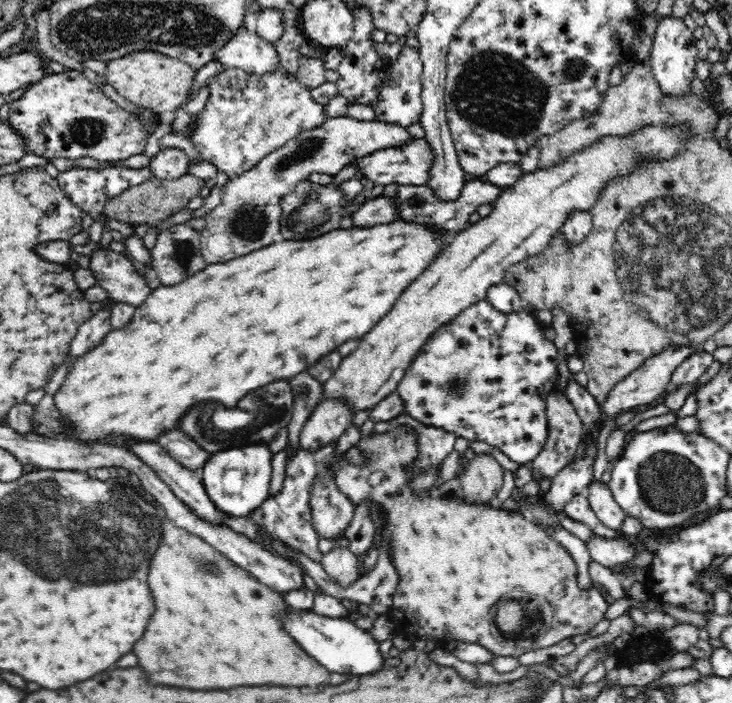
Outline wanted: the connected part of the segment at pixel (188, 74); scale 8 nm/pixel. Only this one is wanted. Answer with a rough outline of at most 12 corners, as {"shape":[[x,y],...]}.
{"shape":[[140,51],[108,61],[107,82],[167,118],[194,94],[196,70]]}

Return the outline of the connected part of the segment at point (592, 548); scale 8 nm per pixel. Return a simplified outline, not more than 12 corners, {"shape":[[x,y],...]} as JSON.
{"shape":[[592,534],[585,543],[591,558],[605,567],[638,554],[622,538]]}

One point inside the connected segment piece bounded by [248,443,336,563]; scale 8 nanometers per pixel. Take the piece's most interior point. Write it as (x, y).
(286, 514)

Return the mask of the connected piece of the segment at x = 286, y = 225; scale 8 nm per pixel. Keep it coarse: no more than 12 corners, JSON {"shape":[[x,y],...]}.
{"shape":[[354,161],[329,186],[301,181],[280,200],[280,239],[340,229],[343,193],[370,180]]}

